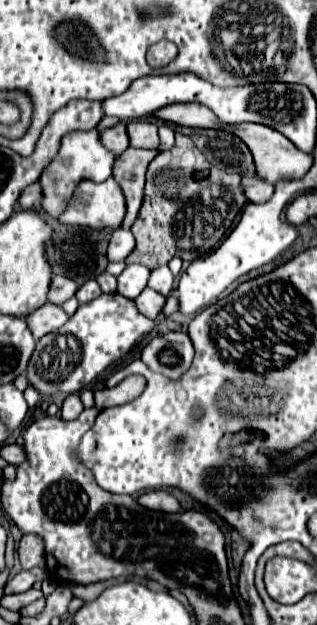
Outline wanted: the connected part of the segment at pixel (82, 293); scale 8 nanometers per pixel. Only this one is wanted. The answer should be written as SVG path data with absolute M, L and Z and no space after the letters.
M88 280L86 284L82 284L82 286L78 288L76 298L78 298L78 302L80 302L80 304L86 304L86 302L90 302L90 300L98 298L100 294L102 294L102 290L100 290L98 282L96 282L96 280Z

